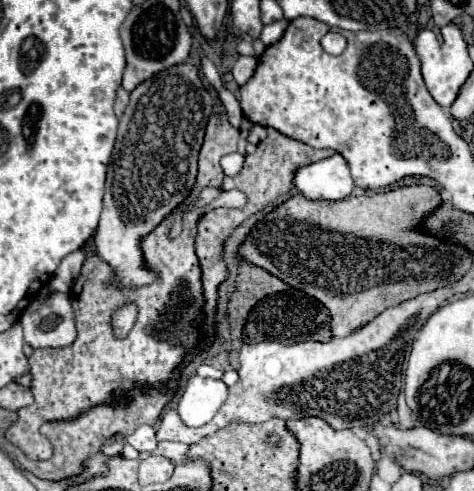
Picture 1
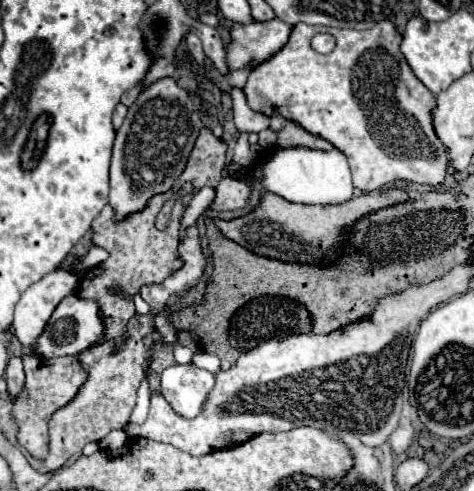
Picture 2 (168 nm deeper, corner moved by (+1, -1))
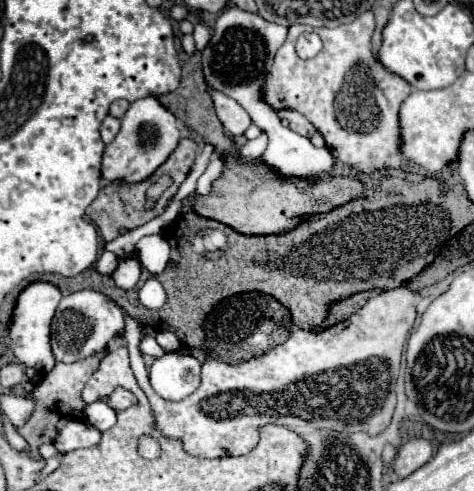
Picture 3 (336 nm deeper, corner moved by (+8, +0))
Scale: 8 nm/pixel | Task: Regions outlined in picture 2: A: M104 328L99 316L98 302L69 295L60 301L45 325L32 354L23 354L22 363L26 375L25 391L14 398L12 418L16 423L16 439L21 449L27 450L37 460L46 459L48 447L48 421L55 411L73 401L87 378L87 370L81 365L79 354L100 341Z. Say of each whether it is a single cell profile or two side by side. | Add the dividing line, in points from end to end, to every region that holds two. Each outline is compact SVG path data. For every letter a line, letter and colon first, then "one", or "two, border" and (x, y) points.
A: two, border (32, 354), (37, 354), (45, 359), (78, 354)

